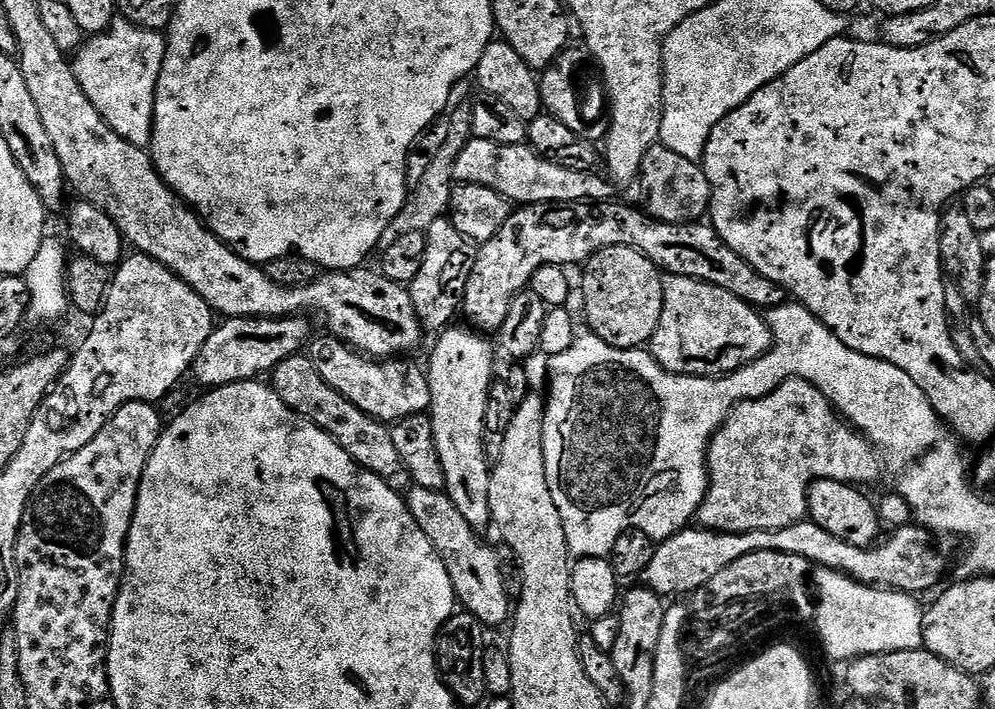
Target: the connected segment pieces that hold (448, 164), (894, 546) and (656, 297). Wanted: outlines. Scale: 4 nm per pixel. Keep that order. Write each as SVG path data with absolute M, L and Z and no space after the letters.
M459 102L449 113L450 133L447 141L445 141L445 145L442 146L442 151L437 153L437 157L431 160L425 177L413 189L411 196L406 199L403 210L391 220L390 226L383 231L382 238L379 239L377 244L377 247L381 251L389 249L403 235L425 233L434 222L443 219L449 213L449 202L452 197L452 189L456 182L453 172L454 164L457 161L458 154L465 149L466 142L473 139L471 126L473 122L473 105L470 102L458 104Z
M808 518L785 528L763 528L753 532L714 532L703 526L689 526L682 532L676 532L669 540L657 543L654 558L650 558L650 566L646 566L642 580L659 596L680 598L683 592L694 594L706 587L714 574L738 562L738 558L746 558L746 554L754 554L758 550L798 554L806 558L809 565L833 568L835 572L843 572L862 584L909 594L923 594L927 588L945 579L943 576L948 568L948 554L942 547L932 544L933 537L929 529L905 526L895 529L891 534L893 536L889 540L881 539L871 548L859 548L834 538L834 534L813 524Z
M630 246L603 248L583 265L584 316L591 335L615 348L643 349L658 330L664 305L665 273L646 254Z

